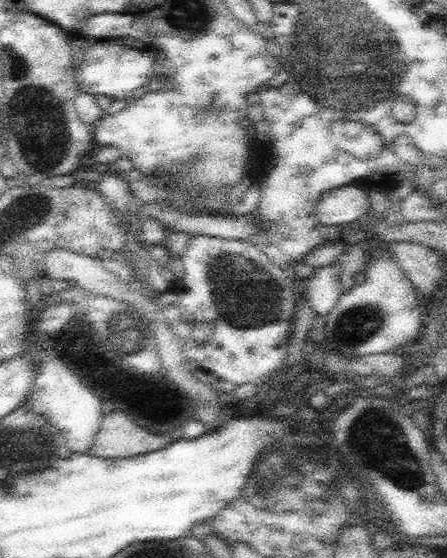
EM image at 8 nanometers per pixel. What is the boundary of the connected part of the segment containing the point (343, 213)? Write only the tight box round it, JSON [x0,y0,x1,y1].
[315,184,371,226]

